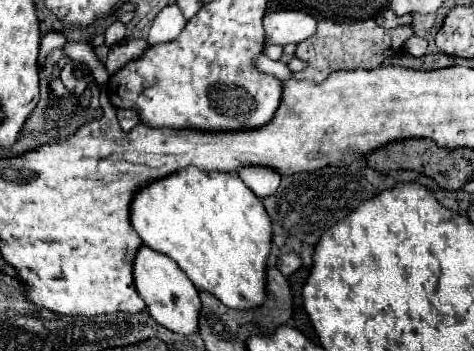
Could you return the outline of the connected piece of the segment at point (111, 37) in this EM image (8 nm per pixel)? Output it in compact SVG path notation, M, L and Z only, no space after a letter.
M114 21L110 27L108 27L108 31L106 31L106 45L114 45L114 43L118 43L122 37L124 37L124 23L120 23L120 21Z

